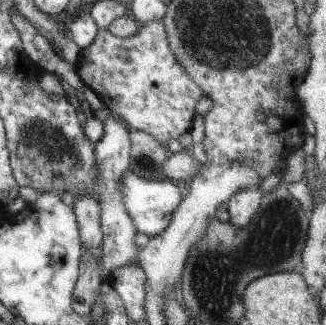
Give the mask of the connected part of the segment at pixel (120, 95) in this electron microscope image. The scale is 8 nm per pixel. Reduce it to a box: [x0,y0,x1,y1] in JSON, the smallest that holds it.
[76,20,204,145]

